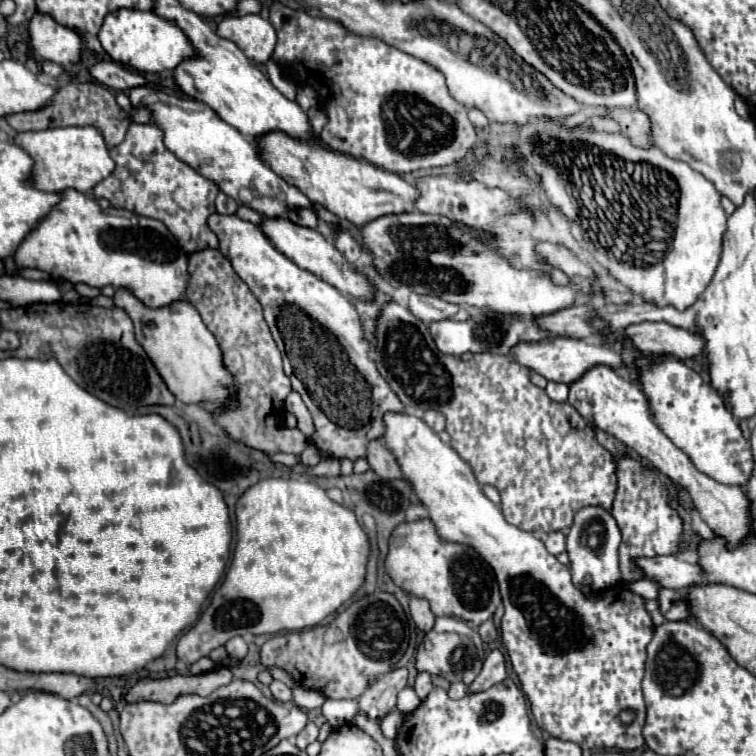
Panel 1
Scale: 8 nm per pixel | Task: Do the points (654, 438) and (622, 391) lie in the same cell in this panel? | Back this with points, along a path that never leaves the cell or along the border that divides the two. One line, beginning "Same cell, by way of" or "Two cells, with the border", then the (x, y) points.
Same cell, by way of (623, 407)

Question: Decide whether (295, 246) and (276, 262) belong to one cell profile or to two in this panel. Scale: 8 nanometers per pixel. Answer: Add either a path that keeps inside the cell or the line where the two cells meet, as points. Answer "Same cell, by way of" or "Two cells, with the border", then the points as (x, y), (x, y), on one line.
Two cells, with the border (271, 241), (276, 249), (284, 253), (286, 257), (289, 257), (289, 260), (292, 260), (301, 268)

